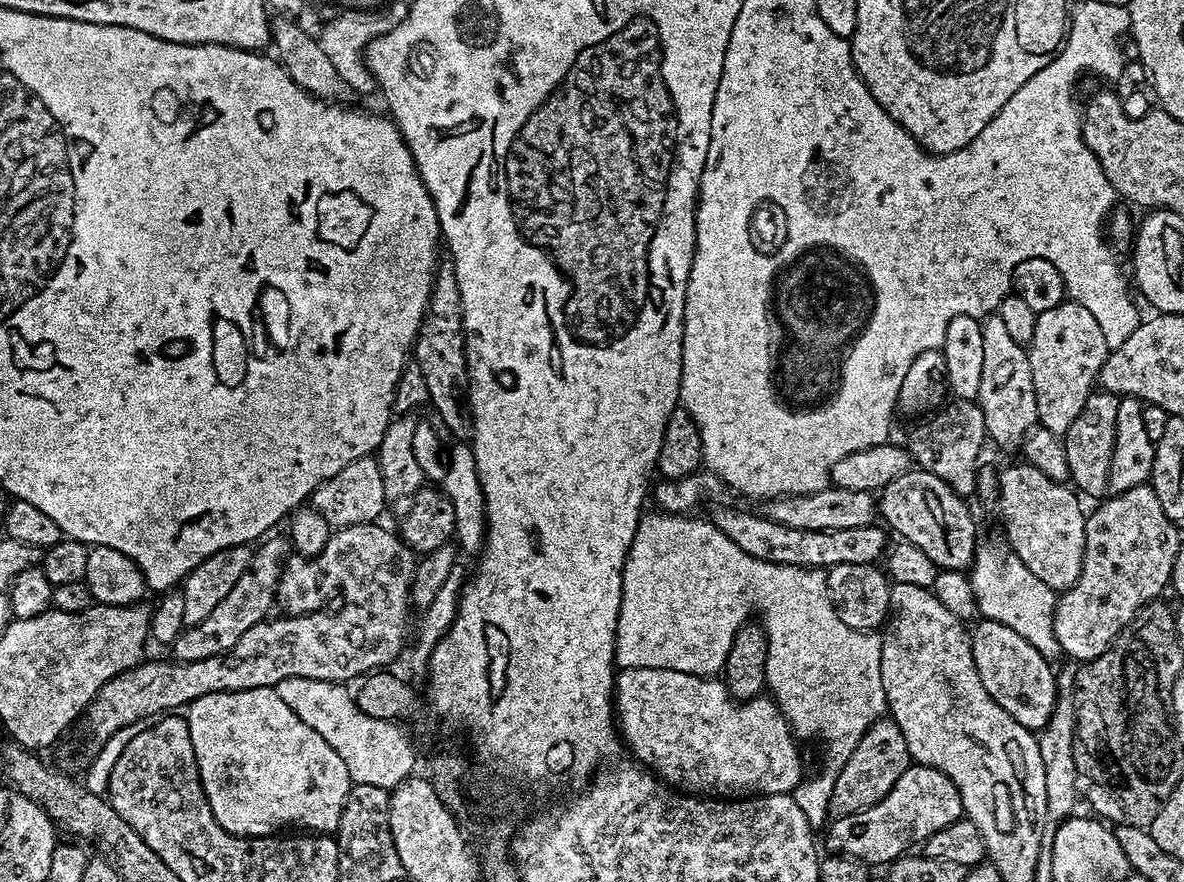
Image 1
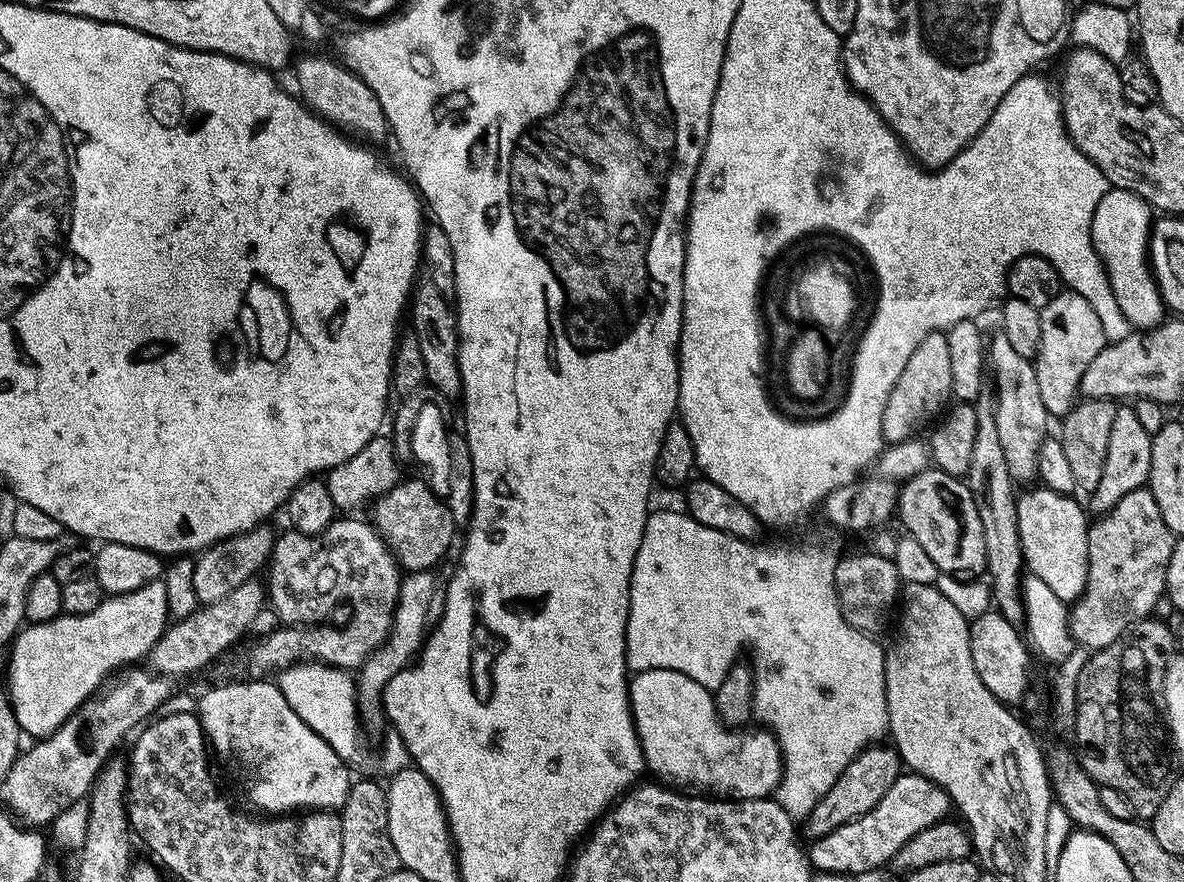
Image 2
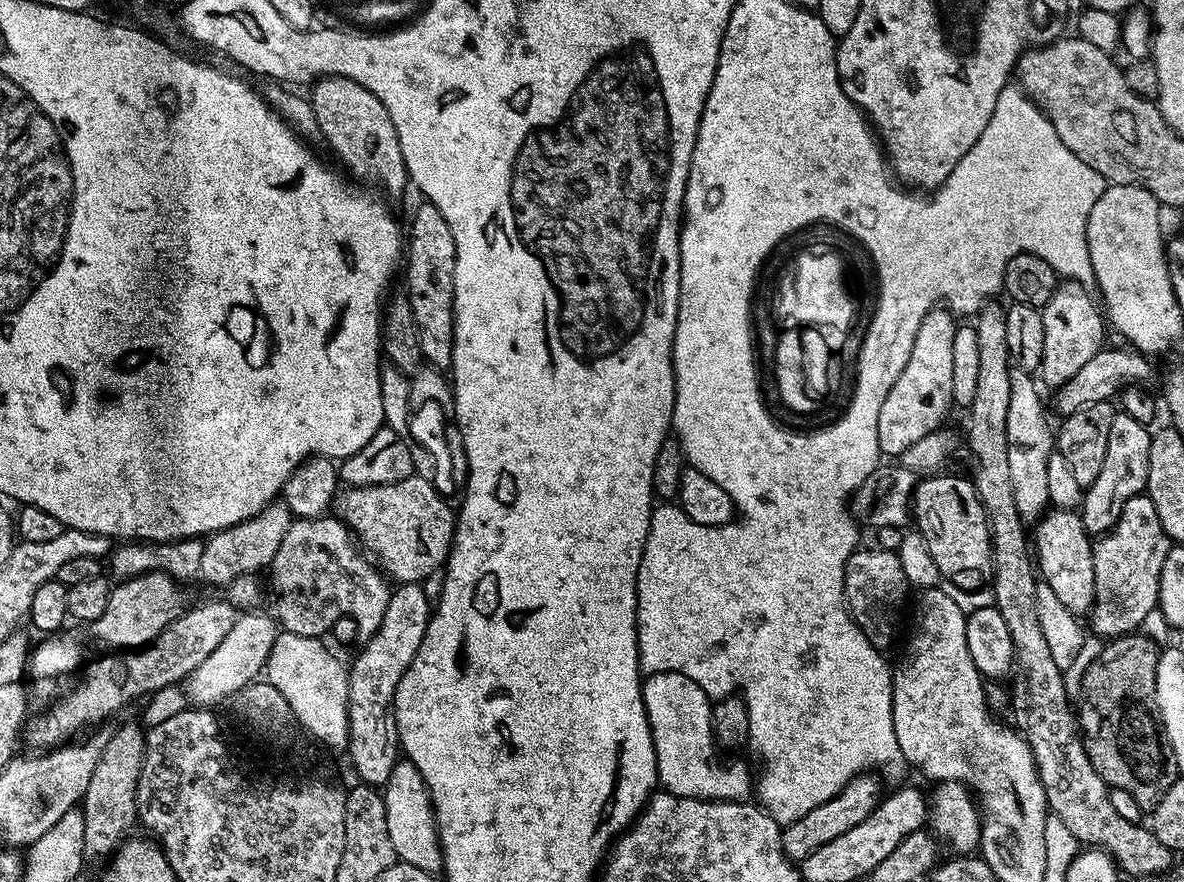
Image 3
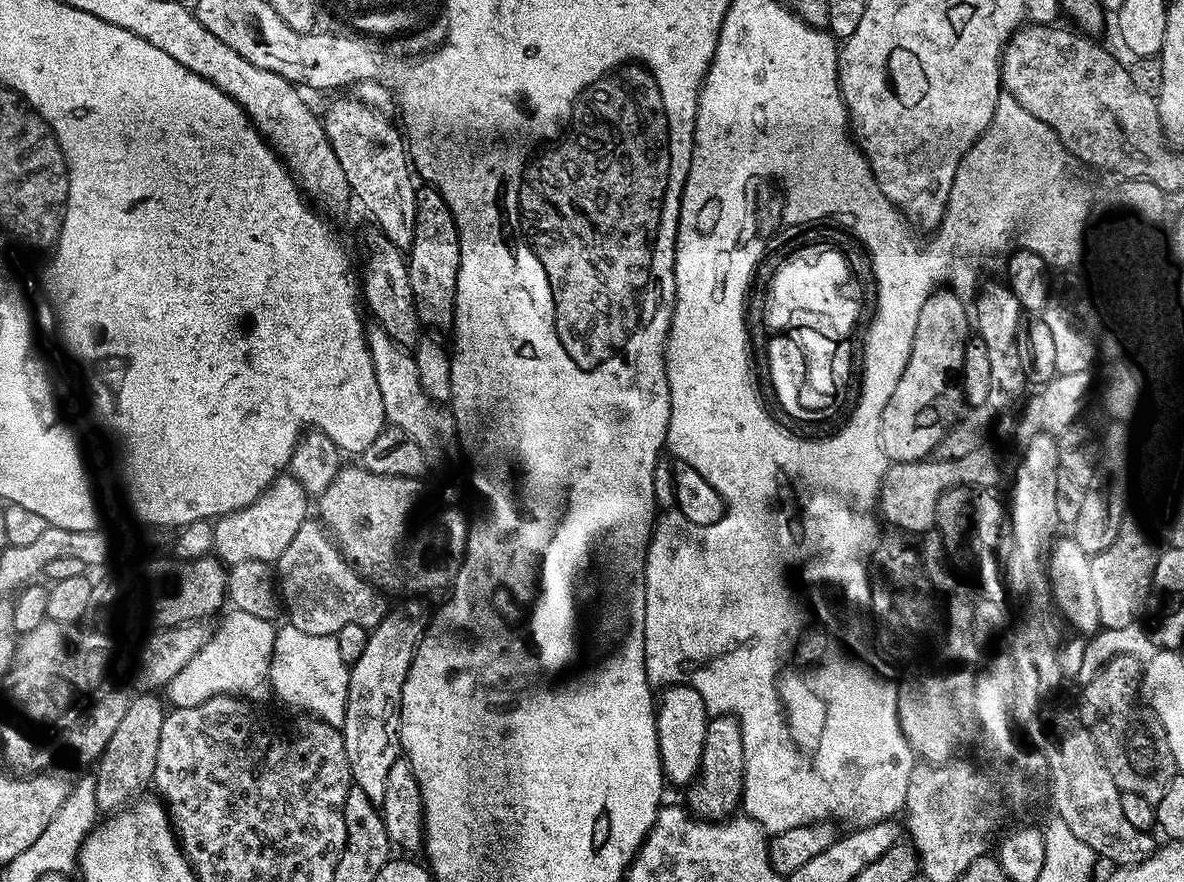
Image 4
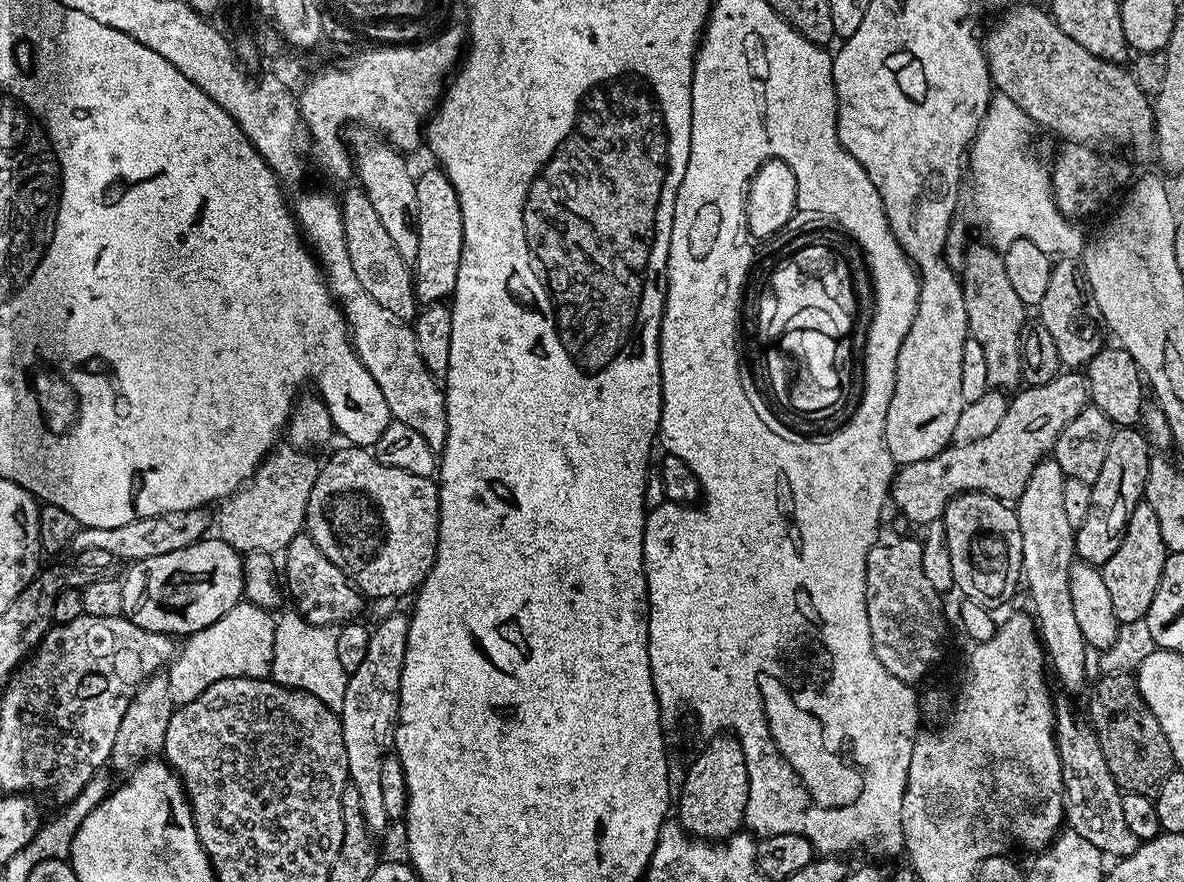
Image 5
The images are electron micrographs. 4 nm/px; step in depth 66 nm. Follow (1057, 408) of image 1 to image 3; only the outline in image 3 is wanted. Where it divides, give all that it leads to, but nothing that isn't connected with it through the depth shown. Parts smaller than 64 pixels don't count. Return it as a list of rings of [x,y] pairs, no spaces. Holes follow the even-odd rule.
[[[1071,278],[1057,283],[1050,302],[1044,304],[1040,313],[1046,339],[1042,345],[1042,362],[1038,376],[1041,381],[1044,379],[1049,384],[1049,389],[1055,390],[1070,382],[1070,378],[1074,378],[1074,374],[1078,374],[1078,370],[1082,370],[1082,366],[1086,366],[1086,362],[1090,362],[1090,358],[1094,358],[1094,354],[1105,347],[1106,316],[1097,297]]]

